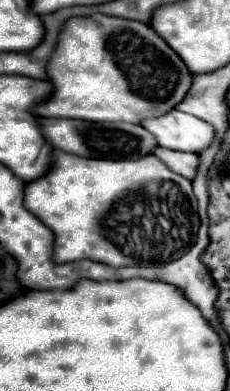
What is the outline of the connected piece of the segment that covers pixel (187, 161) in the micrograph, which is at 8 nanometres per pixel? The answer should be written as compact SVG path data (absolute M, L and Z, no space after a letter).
M157 148L153 150L157 158L161 158L173 172L185 176L187 180L193 180L197 176L197 166L199 166L199 156L191 152L177 152L177 150L167 150L167 148Z

